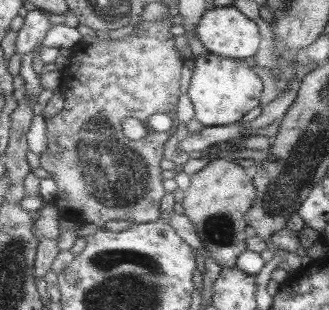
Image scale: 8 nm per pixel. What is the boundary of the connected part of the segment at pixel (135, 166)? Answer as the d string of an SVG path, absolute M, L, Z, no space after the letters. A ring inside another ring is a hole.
M162 20L162 22L144 21L138 25L134 25L136 29L133 30L133 33L122 39L110 39L104 35L99 35L97 38L92 38L90 43L84 45L84 53L82 53L82 55L90 57L90 61L84 59L84 61L80 63L80 71L78 71L78 75L74 75L74 79L76 79L78 83L72 85L72 87L66 87L66 91L64 91L66 104L63 110L54 115L53 118L47 119L48 147L46 151L38 155L40 157L40 166L51 173L51 177L54 178L54 181L58 185L59 193L54 203L56 203L56 207L60 209L60 215L62 215L62 217L66 217L66 219L77 223L93 223L101 229L108 221L114 221L114 219L124 219L135 224L150 223L156 221L161 216L163 199L167 193L166 189L164 189L164 177L162 177L162 167L160 167L160 163L162 163L162 159L164 159L164 146L166 145L166 141L168 141L169 136L173 134L175 127L179 123L178 117L176 117L176 109L178 109L180 96L184 94L186 90L184 59L180 56L180 53L176 51L176 41L174 41L174 36L170 33L172 25L174 25L174 23L170 20ZM157 113L167 114L171 117L173 126L170 131L159 134L149 129L148 119ZM126 118L136 118L143 123L146 129L149 129L146 137L140 140L128 139L128 137L124 135L124 131L122 131L122 121Z

